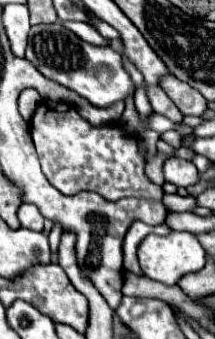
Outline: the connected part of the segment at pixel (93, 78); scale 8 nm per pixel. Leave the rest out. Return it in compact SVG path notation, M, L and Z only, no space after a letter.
M62 23L34 25L30 29L26 57L32 65L52 81L76 91L80 97L88 99L96 107L108 107L116 101L126 101L136 93L136 87L122 67L122 55L112 47L96 47L82 41L76 33L66 29Z

